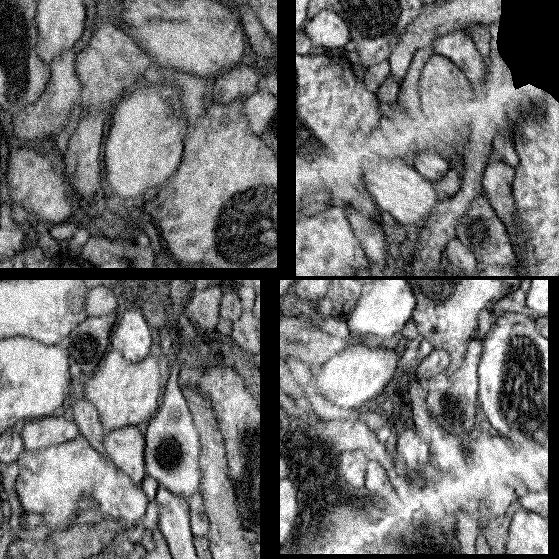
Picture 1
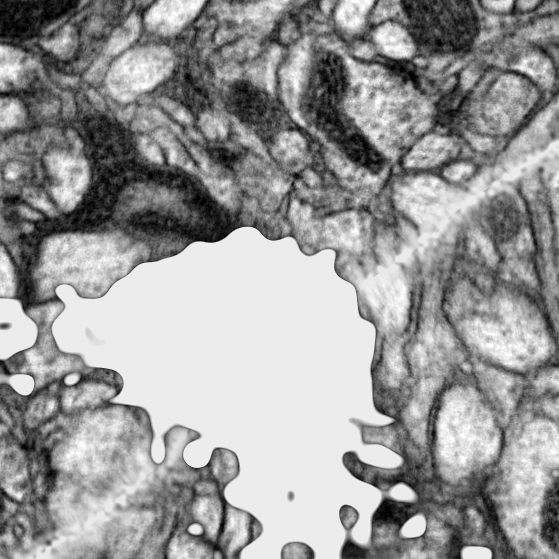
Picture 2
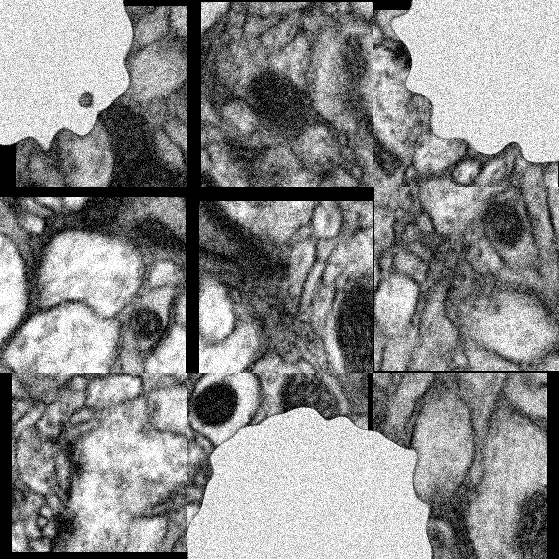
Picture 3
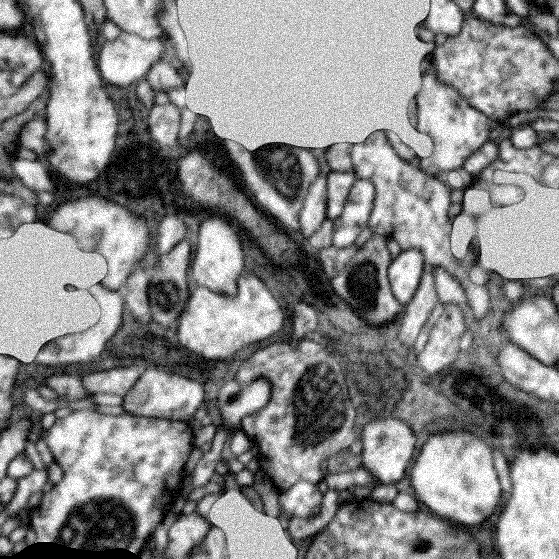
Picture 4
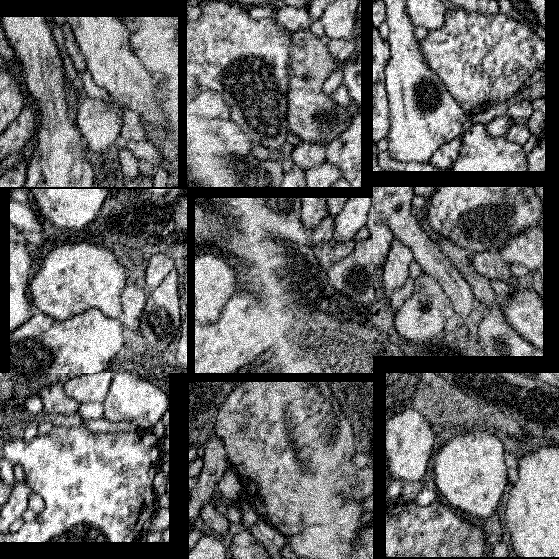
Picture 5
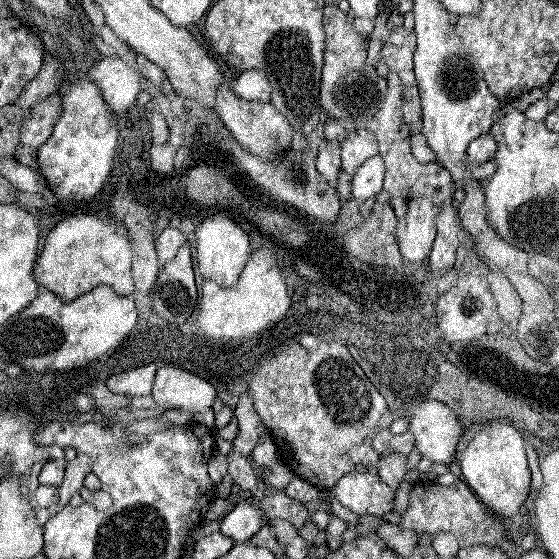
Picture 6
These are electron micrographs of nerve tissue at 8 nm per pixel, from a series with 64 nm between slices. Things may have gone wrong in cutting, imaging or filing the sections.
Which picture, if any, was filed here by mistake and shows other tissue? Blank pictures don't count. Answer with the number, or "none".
none

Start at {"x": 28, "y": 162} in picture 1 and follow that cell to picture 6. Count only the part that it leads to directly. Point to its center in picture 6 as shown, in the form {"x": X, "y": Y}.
{"x": 438, "y": 432}

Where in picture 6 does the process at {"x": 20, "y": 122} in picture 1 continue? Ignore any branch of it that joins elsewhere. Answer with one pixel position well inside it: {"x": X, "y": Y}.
{"x": 442, "y": 256}

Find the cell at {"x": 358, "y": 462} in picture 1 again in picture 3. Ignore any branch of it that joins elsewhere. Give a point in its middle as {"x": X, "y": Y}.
{"x": 173, "y": 155}

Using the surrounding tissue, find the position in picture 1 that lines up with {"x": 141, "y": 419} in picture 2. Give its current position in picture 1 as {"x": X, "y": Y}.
{"x": 101, "y": 456}

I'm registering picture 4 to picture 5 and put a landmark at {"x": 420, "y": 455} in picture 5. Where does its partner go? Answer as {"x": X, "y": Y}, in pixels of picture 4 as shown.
{"x": 403, "y": 458}

